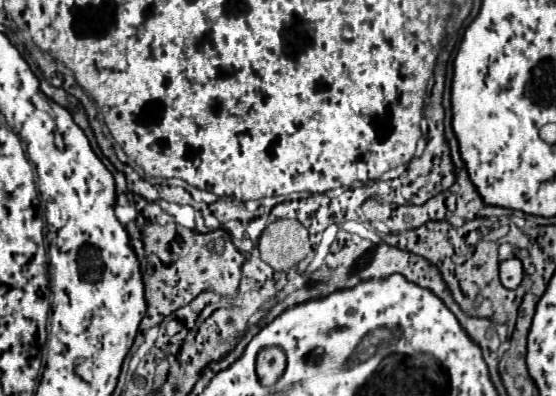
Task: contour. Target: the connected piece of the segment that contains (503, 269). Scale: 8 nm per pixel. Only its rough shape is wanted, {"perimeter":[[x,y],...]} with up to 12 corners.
{"perimeter":[[507,258],[499,264],[501,284],[517,288],[525,276],[519,258]]}

